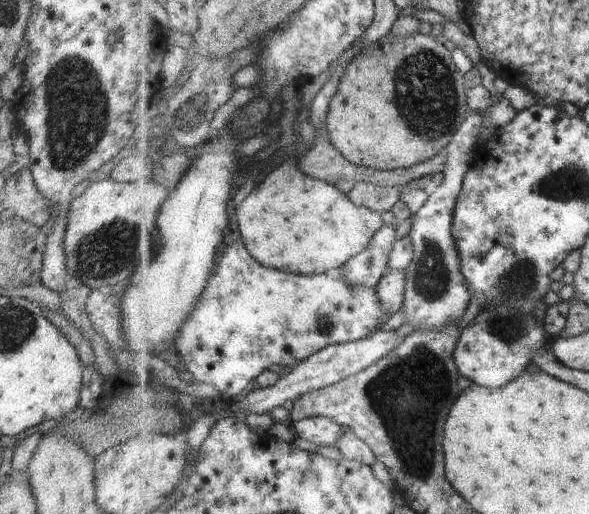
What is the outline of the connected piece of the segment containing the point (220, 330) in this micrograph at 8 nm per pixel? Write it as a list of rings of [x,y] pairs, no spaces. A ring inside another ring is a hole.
[[[243,236],[229,241],[220,253],[219,265],[203,298],[176,339],[183,364],[192,373],[193,381],[214,385],[223,397],[241,398],[249,391],[248,384],[272,365],[295,367],[327,347],[370,337],[390,316],[376,290],[354,289],[342,277],[343,270],[346,268],[306,275],[272,269],[252,255]]]

